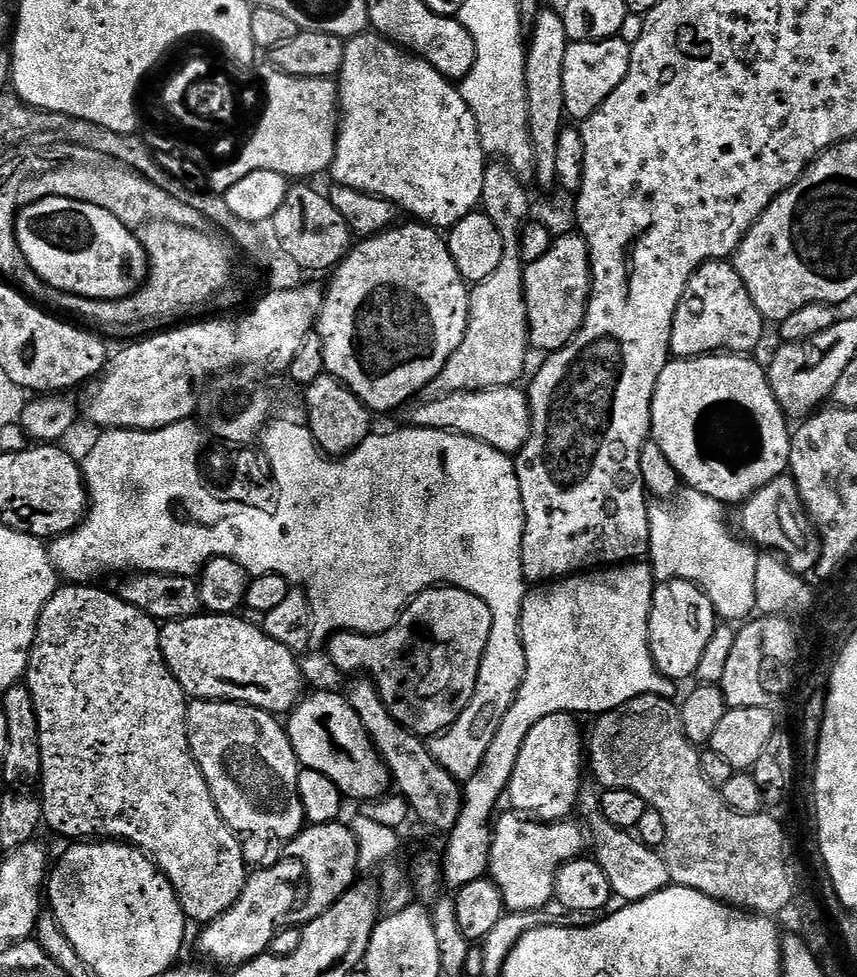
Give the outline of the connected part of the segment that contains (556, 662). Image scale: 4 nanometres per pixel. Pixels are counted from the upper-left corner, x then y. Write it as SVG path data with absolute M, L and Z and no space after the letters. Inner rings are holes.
M635 560L563 577L546 585L539 585L535 587L538 589L531 589L525 595L523 612L520 615L520 637L523 640L523 649L526 650L526 674L510 710L506 710L506 718L502 718L498 726L498 734L494 734L490 747L486 749L486 758L482 758L478 774L463 781L464 805L458 822L447 833L448 845L444 848L444 860L442 859L442 880L447 887L449 884L449 889L466 886L466 882L474 882L487 873L494 817L497 815L496 803L505 799L508 783L514 772L514 762L522 750L526 734L542 718L559 712L589 712L589 717L595 718L636 697L656 696L671 701L679 697L677 681L658 671L649 648L649 614L655 585L656 579L650 564L644 560Z

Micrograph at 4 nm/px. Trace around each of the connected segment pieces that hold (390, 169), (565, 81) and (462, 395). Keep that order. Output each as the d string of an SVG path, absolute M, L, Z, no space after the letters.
M369 30L360 36L353 36L344 45L344 57L342 58L342 70L338 77L338 131L336 133L336 153L332 158L330 176L336 184L347 188L353 188L359 192L366 192L370 196L386 198L397 209L409 212L409 217L423 222L437 230L450 230L462 218L477 211L481 207L482 182L486 167L486 153L480 141L478 122L466 106L459 87L453 81L447 80L434 66L430 66L419 56L405 50L403 47L392 43L386 36Z
M624 38L595 40L594 42L569 43L566 62L562 66L562 90L564 91L564 111L576 122L589 120L591 116L622 86L622 78L630 70L632 44Z
M494 386L490 390L450 392L435 398L437 400L421 399L416 402L421 404L413 403L407 409L408 420L412 423L409 425L413 429L456 432L459 436L481 440L496 452L509 454L519 452L528 440L532 429L532 411L528 406L528 393L523 387Z

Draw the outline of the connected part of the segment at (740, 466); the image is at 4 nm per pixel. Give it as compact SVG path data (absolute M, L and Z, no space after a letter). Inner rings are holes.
M709 354L707 356L694 356L691 358L672 358L656 383L654 398L652 399L652 430L651 435L654 437L658 446L662 446L662 454L670 458L674 470L680 476L685 485L692 487L694 490L701 491L702 494L709 495L710 498L720 500L725 506L739 505L741 502L753 496L759 488L765 488L774 477L789 471L788 459L792 449L792 432L788 423L789 417L786 415L780 403L774 398L774 390L768 381L768 374L763 363L752 360L748 354Z

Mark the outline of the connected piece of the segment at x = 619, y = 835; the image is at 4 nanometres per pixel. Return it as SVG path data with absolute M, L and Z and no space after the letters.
M581 791L578 799L578 812L588 816L587 827L590 829L590 840L596 843L594 858L606 870L606 878L610 878L610 886L621 901L631 902L641 900L652 892L658 892L661 888L669 887L672 875L668 869L668 863L664 861L663 855L655 848L647 848L631 831L615 828L610 821L601 816L600 797L594 791Z

